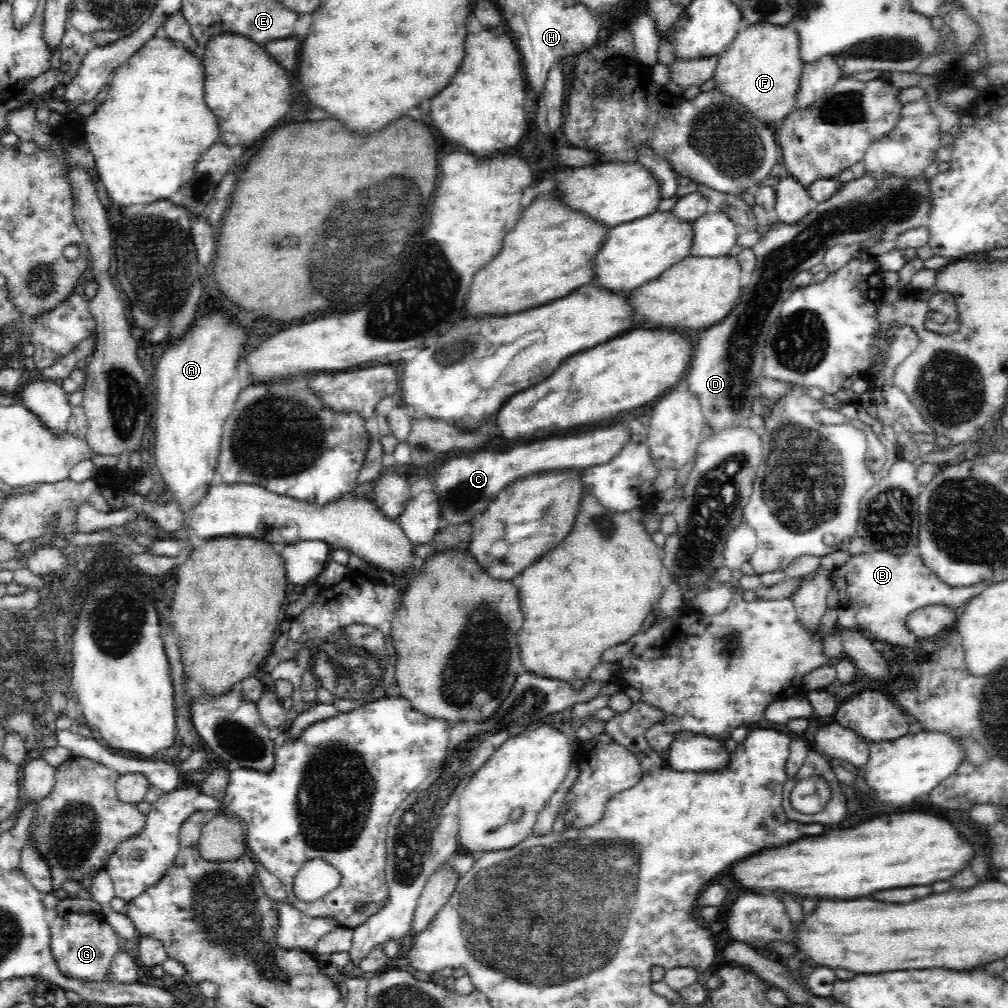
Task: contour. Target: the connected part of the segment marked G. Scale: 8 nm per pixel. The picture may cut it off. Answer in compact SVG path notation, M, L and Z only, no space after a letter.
M70 914L56 917L50 924L51 953L60 974L66 978L76 978L84 984L110 984L110 966L119 951L115 930L101 915L93 918Z

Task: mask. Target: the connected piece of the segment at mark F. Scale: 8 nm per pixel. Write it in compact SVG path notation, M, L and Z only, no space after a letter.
M756 23L740 30L734 40L720 54L716 61L716 88L735 101L756 119L778 121L787 118L798 105L798 92L804 71L804 61L800 57L800 37L789 25L774 25L772 23Z

